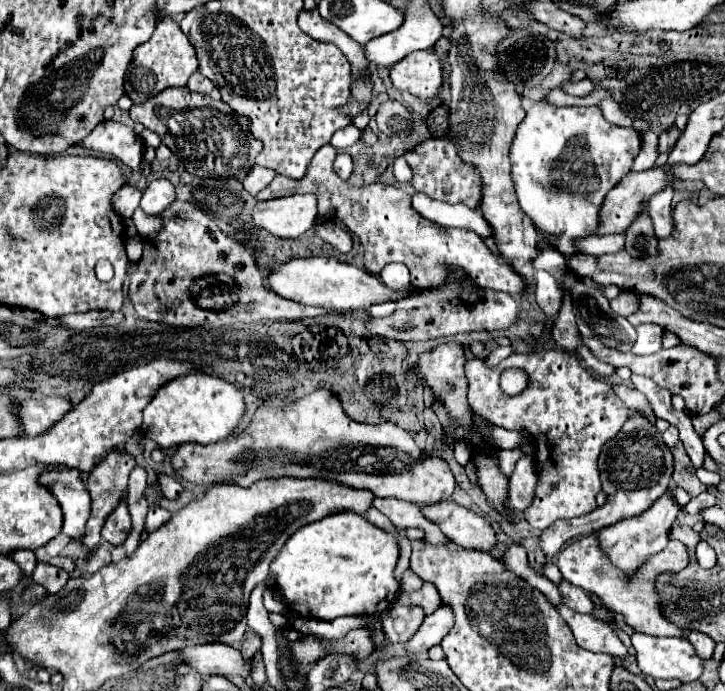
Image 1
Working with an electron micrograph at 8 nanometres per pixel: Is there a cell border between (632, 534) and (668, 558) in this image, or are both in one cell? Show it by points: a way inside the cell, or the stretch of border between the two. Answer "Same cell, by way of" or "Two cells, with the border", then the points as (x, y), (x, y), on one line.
Two cells, with the border (639, 572), (640, 568), (650, 558), (654, 558), (657, 553), (663, 551), (668, 545), (668, 540)

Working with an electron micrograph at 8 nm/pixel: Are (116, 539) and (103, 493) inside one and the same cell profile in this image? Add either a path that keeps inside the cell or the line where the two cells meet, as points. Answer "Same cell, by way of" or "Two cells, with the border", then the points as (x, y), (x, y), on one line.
Two cells, with the border (103, 540), (101, 529), (105, 519), (125, 499)

